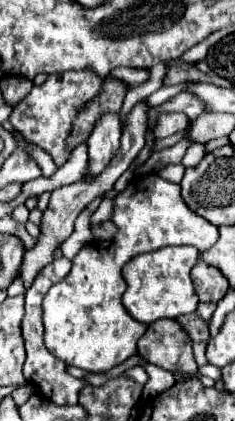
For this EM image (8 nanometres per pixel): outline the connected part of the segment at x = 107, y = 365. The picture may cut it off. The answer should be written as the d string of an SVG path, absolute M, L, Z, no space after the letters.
M158 175L134 177L134 179L130 181L130 185L128 185L122 193L118 193L118 195L114 197L114 211L112 211L112 219L110 219L110 221L118 227L118 233L114 235L114 239L84 245L84 247L80 249L80 253L72 259L72 269L70 269L70 273L68 273L60 283L56 283L56 285L50 287L50 291L48 291L46 297L44 297L44 303L42 303L42 307L44 307L44 329L46 329L46 333L44 333L46 349L48 349L52 355L56 355L58 359L62 359L64 363L74 365L74 367L80 367L80 369L86 369L86 371L92 371L92 373L106 373L108 369L112 369L112 367L120 365L122 361L126 361L128 357L136 355L136 341L144 335L144 331L146 331L146 327L148 327L148 325L142 325L140 321L134 321L134 319L130 317L130 313L126 313L126 309L124 309L124 305L122 305L122 293L126 291L126 281L124 281L124 277L122 277L122 267L124 267L132 257L136 257L136 255L140 255L140 253L156 251L156 249L166 247L166 245L194 245L194 247L198 247L198 251L202 253L202 251L210 249L210 247L216 243L216 239L218 239L218 229L216 229L212 223L208 223L204 217L192 213L192 211L186 207L186 203L184 203L182 197L180 197L180 185L178 185L178 183L172 183L172 181L166 181L166 179L158 177Z

